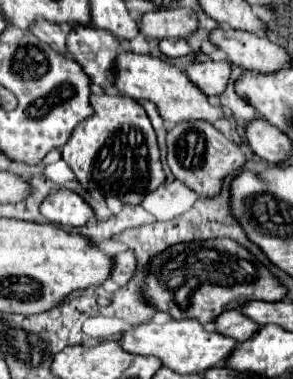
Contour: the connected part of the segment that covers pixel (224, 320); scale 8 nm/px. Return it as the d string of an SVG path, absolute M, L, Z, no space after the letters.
M233 309L233 311L227 311L219 317L215 317L215 331L225 335L225 337L231 337L235 341L245 341L251 337L251 333L255 333L259 329L259 325L255 321L251 321L249 317L245 317L239 309Z

